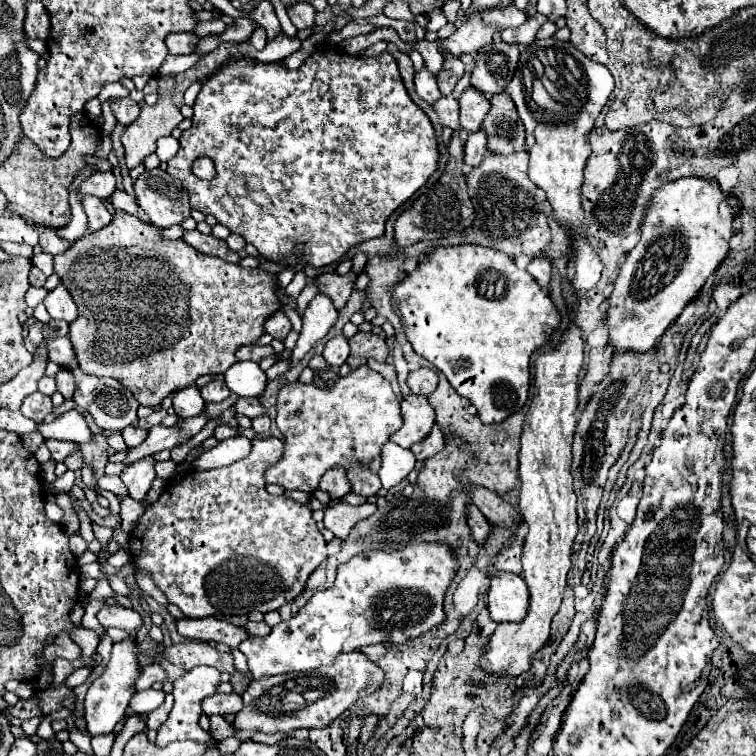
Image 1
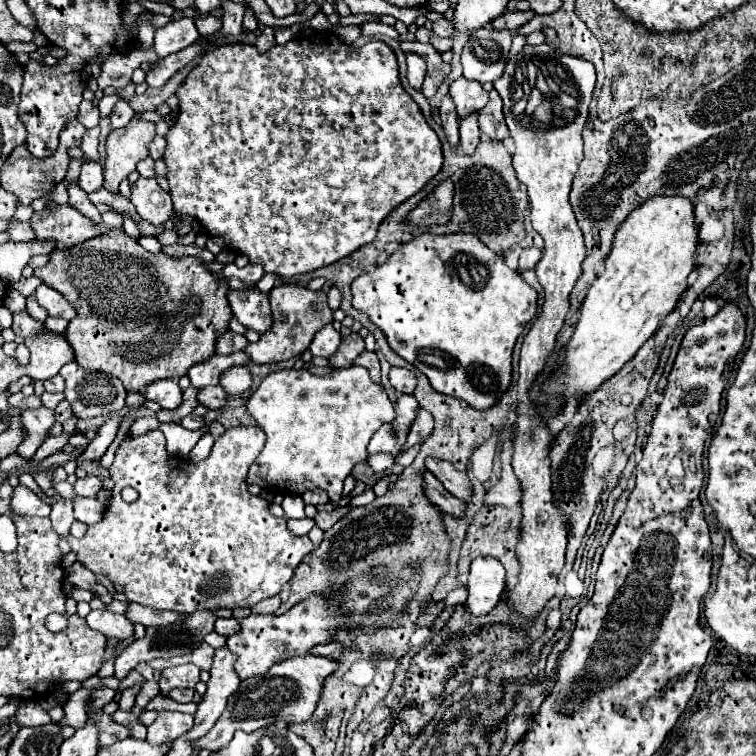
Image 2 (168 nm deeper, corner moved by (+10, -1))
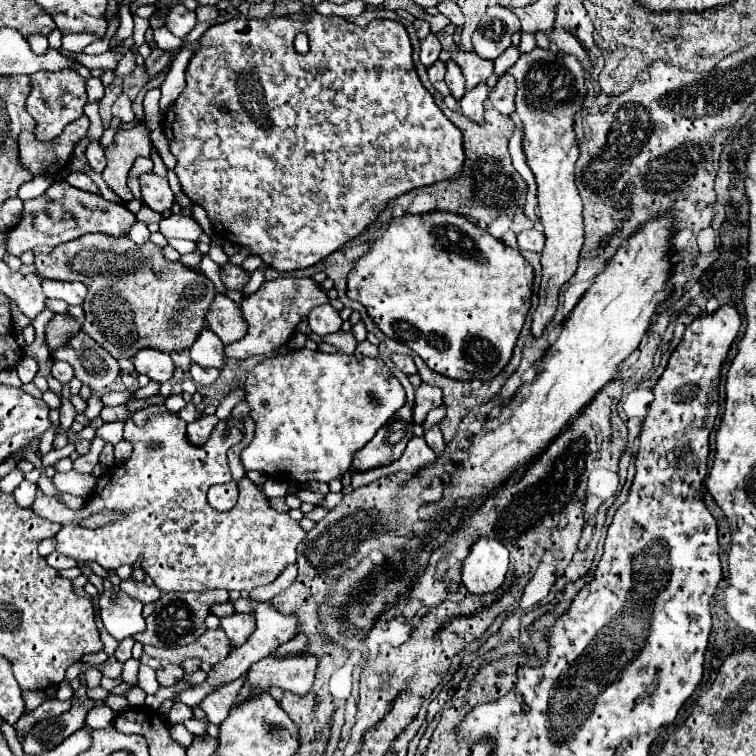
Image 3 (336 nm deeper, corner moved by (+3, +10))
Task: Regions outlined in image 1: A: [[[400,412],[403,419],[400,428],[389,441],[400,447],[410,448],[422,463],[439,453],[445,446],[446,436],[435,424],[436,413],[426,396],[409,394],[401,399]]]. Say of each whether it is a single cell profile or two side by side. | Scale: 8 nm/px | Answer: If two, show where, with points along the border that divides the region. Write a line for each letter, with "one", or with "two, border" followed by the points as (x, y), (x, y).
A: two, border (435, 424), (422, 440), (408, 447)

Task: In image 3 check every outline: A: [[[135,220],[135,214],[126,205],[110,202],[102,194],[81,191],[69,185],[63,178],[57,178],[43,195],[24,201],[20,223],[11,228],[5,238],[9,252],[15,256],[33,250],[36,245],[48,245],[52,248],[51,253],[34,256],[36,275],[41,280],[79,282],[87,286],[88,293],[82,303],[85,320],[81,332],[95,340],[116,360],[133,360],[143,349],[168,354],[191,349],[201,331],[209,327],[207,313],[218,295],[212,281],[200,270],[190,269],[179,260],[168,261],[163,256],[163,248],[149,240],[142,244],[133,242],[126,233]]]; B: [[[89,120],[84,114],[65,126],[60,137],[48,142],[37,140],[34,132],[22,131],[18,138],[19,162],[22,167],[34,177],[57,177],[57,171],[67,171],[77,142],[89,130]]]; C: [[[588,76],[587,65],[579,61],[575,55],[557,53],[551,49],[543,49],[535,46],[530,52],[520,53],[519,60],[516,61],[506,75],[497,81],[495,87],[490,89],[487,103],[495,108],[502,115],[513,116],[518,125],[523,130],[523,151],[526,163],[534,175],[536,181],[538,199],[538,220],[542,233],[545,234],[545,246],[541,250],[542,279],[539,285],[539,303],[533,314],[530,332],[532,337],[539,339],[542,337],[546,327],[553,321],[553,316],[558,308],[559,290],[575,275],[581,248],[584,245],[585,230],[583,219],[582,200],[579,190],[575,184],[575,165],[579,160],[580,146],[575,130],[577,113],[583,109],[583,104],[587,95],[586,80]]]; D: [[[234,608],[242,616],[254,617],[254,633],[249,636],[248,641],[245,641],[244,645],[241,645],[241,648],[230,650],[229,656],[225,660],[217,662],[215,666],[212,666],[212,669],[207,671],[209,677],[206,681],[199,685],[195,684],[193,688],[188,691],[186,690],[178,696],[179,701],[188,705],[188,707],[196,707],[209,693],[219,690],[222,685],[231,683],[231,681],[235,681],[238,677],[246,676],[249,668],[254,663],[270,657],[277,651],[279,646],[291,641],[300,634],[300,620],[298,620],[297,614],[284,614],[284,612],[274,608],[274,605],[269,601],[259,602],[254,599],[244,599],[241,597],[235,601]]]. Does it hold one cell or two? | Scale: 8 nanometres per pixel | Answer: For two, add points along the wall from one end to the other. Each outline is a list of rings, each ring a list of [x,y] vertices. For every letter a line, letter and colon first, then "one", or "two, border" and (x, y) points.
A: two, border (125, 234), (113, 236), (98, 231), (90, 232), (52, 248)
B: one
C: two, border (506, 74), (508, 73), (513, 78), (516, 87), (513, 100), (515, 106), (513, 115)
D: one

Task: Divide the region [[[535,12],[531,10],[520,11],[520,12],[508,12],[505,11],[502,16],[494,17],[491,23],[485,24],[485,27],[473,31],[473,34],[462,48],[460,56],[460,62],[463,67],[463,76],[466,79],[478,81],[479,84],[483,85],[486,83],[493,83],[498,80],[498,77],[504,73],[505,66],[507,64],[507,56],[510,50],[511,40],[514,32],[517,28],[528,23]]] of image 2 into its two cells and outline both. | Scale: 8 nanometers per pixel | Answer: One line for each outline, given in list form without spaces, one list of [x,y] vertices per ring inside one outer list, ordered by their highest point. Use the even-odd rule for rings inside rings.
[[[531,10],[520,11],[520,12],[508,12],[505,11],[502,16],[494,17],[491,20],[491,26],[494,29],[507,29],[507,31],[517,31],[517,28],[522,27],[522,25],[528,23],[532,17],[534,17],[535,12]]]
[[[491,23],[473,31],[462,48],[463,76],[483,85],[493,83],[504,73],[514,32],[494,29]]]

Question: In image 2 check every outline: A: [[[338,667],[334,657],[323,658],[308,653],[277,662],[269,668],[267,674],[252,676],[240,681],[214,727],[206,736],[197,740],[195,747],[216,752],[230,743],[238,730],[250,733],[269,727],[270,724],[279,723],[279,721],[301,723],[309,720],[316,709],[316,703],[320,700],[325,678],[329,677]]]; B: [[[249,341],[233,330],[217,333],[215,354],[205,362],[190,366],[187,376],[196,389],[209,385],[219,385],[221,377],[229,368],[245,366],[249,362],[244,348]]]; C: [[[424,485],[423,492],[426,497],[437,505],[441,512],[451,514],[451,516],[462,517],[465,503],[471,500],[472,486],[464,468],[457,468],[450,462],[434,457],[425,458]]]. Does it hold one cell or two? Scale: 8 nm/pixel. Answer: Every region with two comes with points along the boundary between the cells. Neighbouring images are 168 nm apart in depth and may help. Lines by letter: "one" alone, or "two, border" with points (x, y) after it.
A: one
B: two, border (243, 351), (239, 350), (227, 355), (215, 353)
C: two, border (427, 471), (453, 495), (465, 502)

